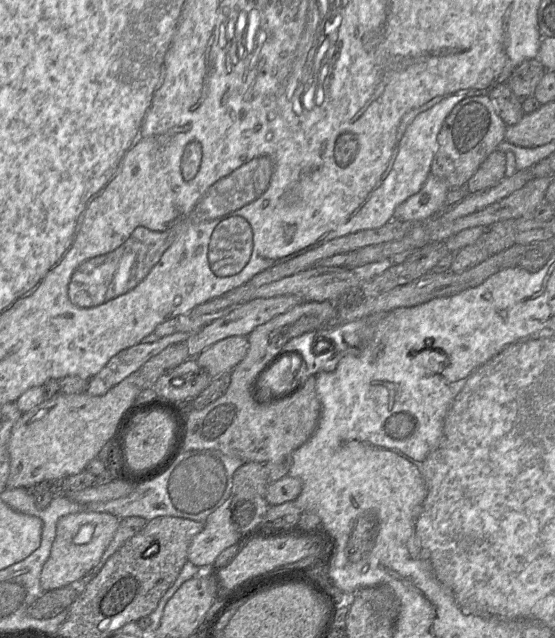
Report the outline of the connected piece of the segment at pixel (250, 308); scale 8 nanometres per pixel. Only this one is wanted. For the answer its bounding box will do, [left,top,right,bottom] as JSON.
[185,295,305,358]

